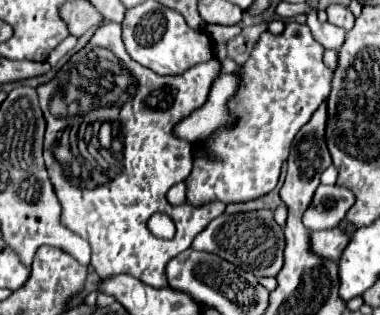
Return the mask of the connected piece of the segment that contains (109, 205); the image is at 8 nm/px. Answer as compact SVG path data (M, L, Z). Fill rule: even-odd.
M104 22L102 26L98 26L98 30L96 30L96 34L92 36L92 40L90 40L80 52L76 52L76 54L66 62L66 92L64 92L62 86L60 86L62 80L57 79L50 80L48 84L37 88L40 108L46 121L43 156L45 166L48 168L50 182L52 182L52 186L54 186L54 190L56 190L56 196L58 196L58 200L60 200L60 204L62 204L62 224L64 224L66 228L70 228L72 232L76 232L78 236L82 236L84 240L88 240L88 244L90 244L90 248L92 248L92 262L90 262L90 264L94 266L94 270L98 272L98 276L100 276L100 278L108 278L108 276L114 276L114 274L130 274L130 276L142 280L144 284L148 284L148 286L152 286L152 288L166 288L166 286L168 286L168 280L166 280L166 266L168 266L168 262L170 262L174 256L178 256L180 252L184 252L186 248L190 248L190 242L194 240L194 236L196 236L198 232L202 232L202 230L204 230L214 218L218 218L218 216L224 212L224 208L226 208L224 204L206 204L206 206L202 206L202 208L194 208L194 206L190 206L190 204L188 204L188 206L172 206L172 204L168 204L168 200L166 200L166 192L168 192L174 184L186 180L186 176L188 176L190 170L192 170L192 144L174 138L174 136L172 136L172 126L174 126L178 120L186 118L190 112L194 112L196 108L200 108L200 106L206 102L206 96L208 96L208 92L210 92L210 86L212 86L212 82L216 80L216 76L218 76L218 72L220 72L220 60L212 58L212 60L208 60L206 64L198 64L198 66L190 68L188 72L182 72L180 76L178 76L178 74L176 74L176 76L160 76L160 74L150 72L150 68L144 68L142 64L130 60L130 56L126 56L126 48L124 48L124 44L122 44L120 34L122 34L122 32L120 32L120 24L116 24L116 22ZM58 90L64 92L64 94L60 94L60 98L66 100L66 110L60 114L59 118L56 117L56 110L52 108L52 104L56 106L56 92L58 92ZM154 212L164 212L164 214L168 214L168 216L174 220L174 224L176 224L176 236L174 236L172 240L156 238L156 236L152 236L150 230L146 228L146 222L148 222L148 218L150 218Z

